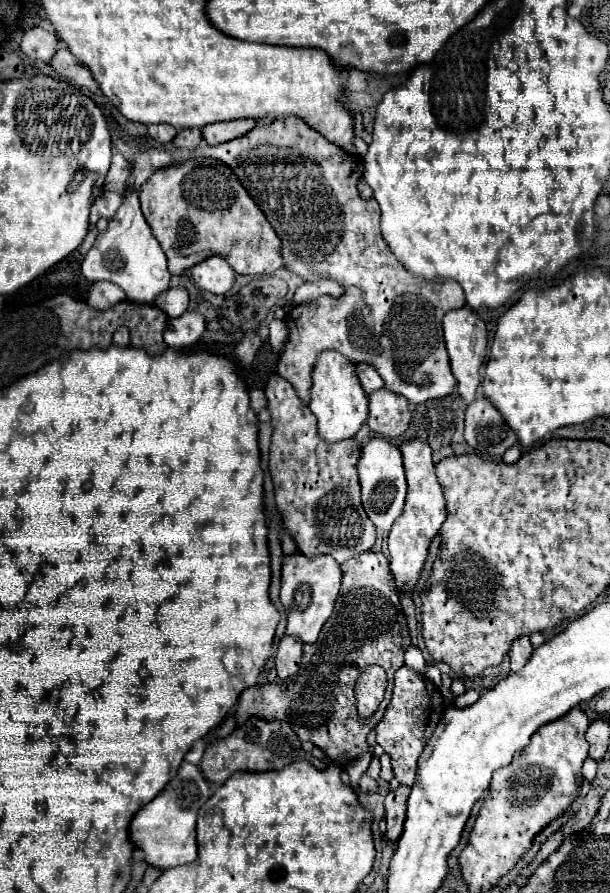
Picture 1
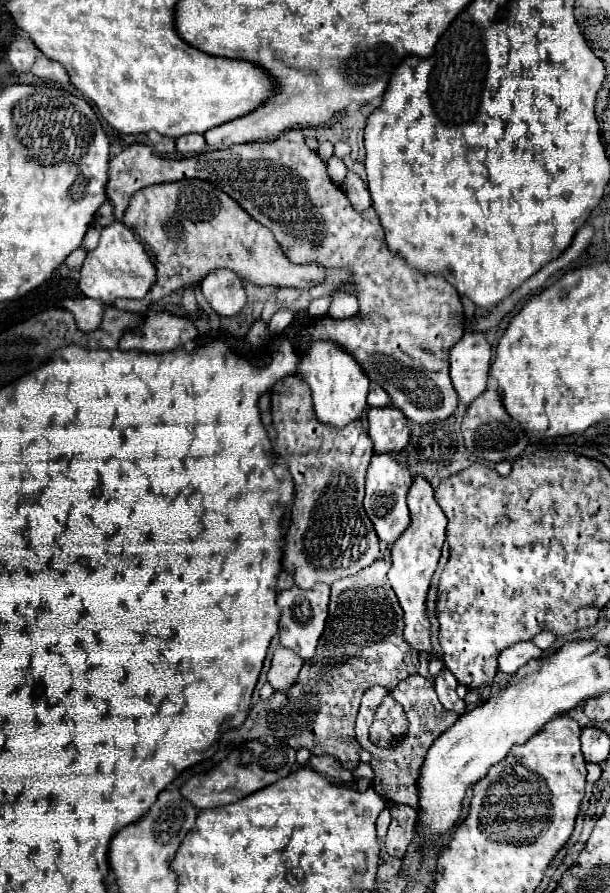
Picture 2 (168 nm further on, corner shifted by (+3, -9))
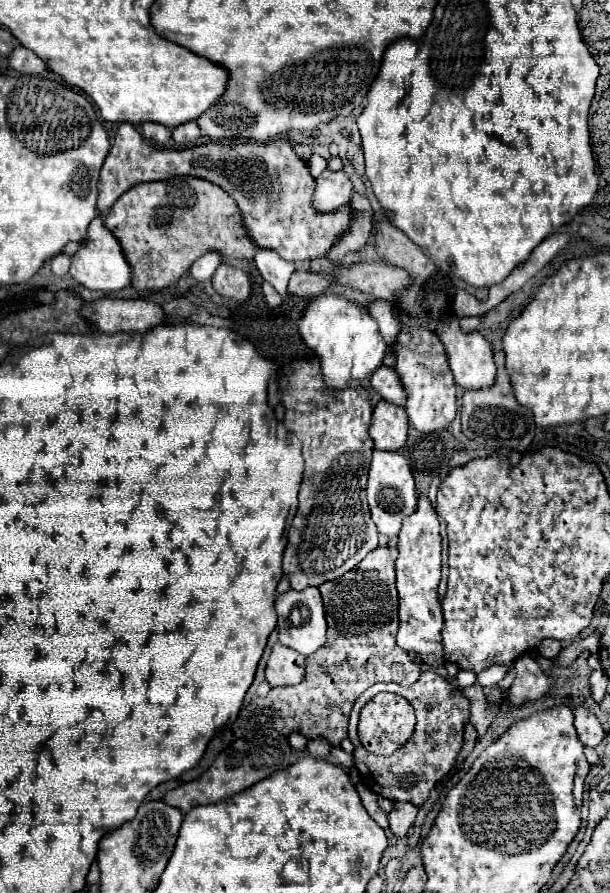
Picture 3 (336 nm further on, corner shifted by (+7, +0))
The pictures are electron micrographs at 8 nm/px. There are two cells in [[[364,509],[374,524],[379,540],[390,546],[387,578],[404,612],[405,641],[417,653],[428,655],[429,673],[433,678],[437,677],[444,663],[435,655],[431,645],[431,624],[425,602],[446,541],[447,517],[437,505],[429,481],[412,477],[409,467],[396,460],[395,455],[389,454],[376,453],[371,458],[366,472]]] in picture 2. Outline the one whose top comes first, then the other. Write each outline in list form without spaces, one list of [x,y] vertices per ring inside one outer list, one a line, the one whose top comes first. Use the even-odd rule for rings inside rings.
[[[373,454],[366,472],[364,509],[374,524],[379,540],[389,546],[394,544],[410,526],[410,510],[406,498],[413,479],[409,467],[396,460],[395,455]]]
[[[414,477],[413,484],[409,489],[408,508],[410,510],[410,526],[405,533],[399,537],[389,548],[388,560],[390,569],[387,573],[389,583],[397,596],[398,602],[404,612],[404,637],[411,648],[417,653],[424,652],[429,659],[429,673],[434,678],[437,677],[444,663],[435,655],[431,638],[431,624],[427,617],[427,592],[431,586],[431,578],[438,567],[439,556],[443,543],[446,541],[447,517],[443,514],[441,507],[437,505],[434,497],[434,489],[429,481]]]

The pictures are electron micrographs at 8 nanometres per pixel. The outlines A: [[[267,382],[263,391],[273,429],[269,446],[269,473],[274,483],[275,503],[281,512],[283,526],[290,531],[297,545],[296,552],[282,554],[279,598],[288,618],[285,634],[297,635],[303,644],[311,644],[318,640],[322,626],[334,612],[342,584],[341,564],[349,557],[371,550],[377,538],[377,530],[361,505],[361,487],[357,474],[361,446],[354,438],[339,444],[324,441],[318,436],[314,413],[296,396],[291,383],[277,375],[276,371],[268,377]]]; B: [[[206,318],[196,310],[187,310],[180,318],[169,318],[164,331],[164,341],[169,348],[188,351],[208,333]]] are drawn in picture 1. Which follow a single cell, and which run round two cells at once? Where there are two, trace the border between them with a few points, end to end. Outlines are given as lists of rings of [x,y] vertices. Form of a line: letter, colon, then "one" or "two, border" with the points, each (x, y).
A: two, border (297, 550), (309, 555), (327, 552), (340, 564)
B: one

